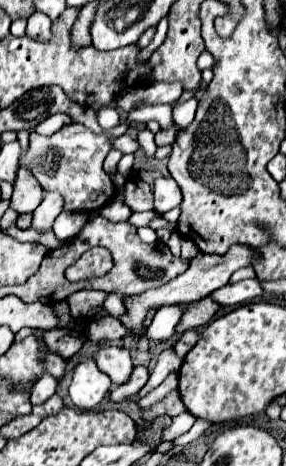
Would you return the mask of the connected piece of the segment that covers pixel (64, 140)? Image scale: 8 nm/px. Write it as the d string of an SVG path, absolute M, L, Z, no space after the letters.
M72 123L50 137L50 141L52 141L50 149L46 147L48 137L32 131L30 147L20 157L20 165L26 167L36 177L36 181L40 183L40 187L44 191L58 191L64 197L64 211L94 211L112 201L114 183L102 171L102 161L106 159L106 155L110 151L108 139L116 137L124 131L126 131L126 127L122 125L114 131L108 131L106 135L94 135L84 125Z

